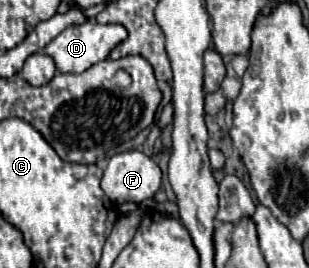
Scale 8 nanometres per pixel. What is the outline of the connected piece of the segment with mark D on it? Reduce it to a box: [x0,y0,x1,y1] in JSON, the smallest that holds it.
[45,20,127,72]

